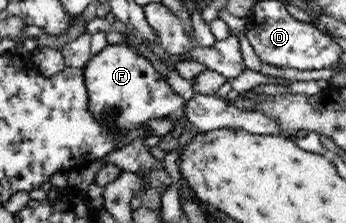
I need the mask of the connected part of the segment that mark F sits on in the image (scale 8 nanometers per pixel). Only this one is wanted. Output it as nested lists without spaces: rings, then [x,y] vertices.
[[[125,43],[108,44],[91,58],[82,68],[88,90],[88,110],[96,122],[115,133],[130,133],[151,119],[166,118],[186,105],[187,100],[172,90],[162,73],[158,73],[147,58]]]

